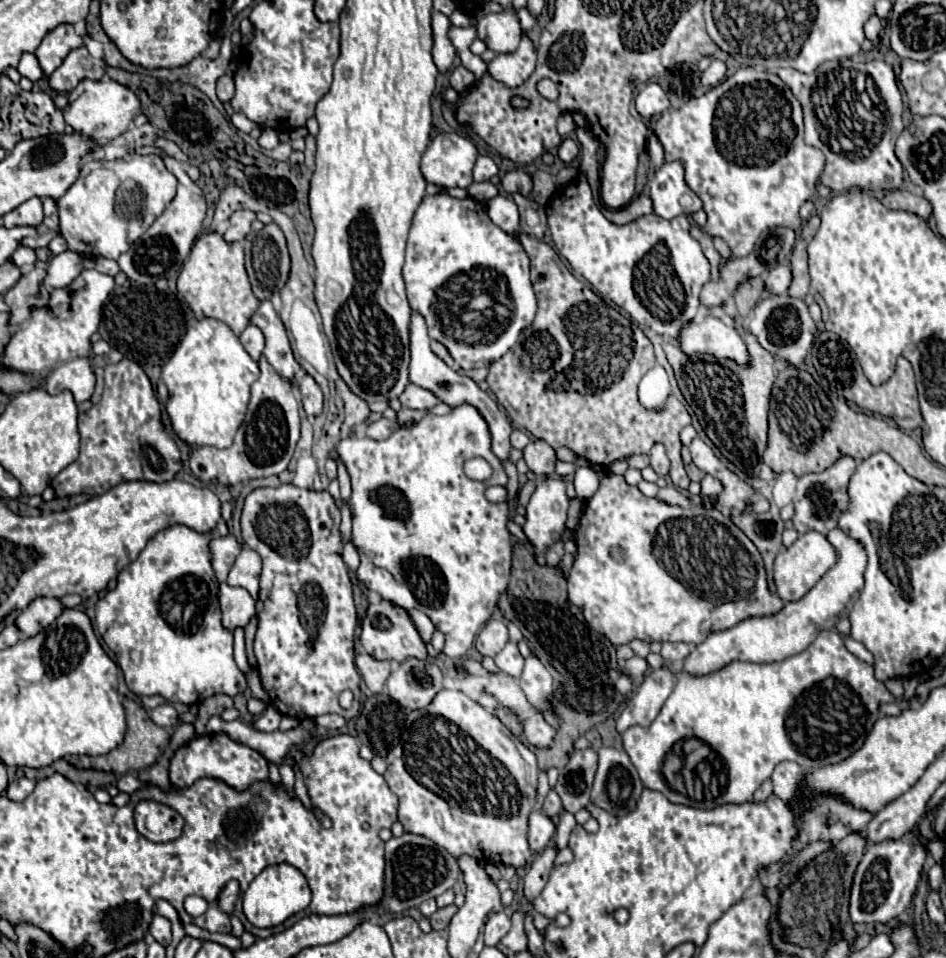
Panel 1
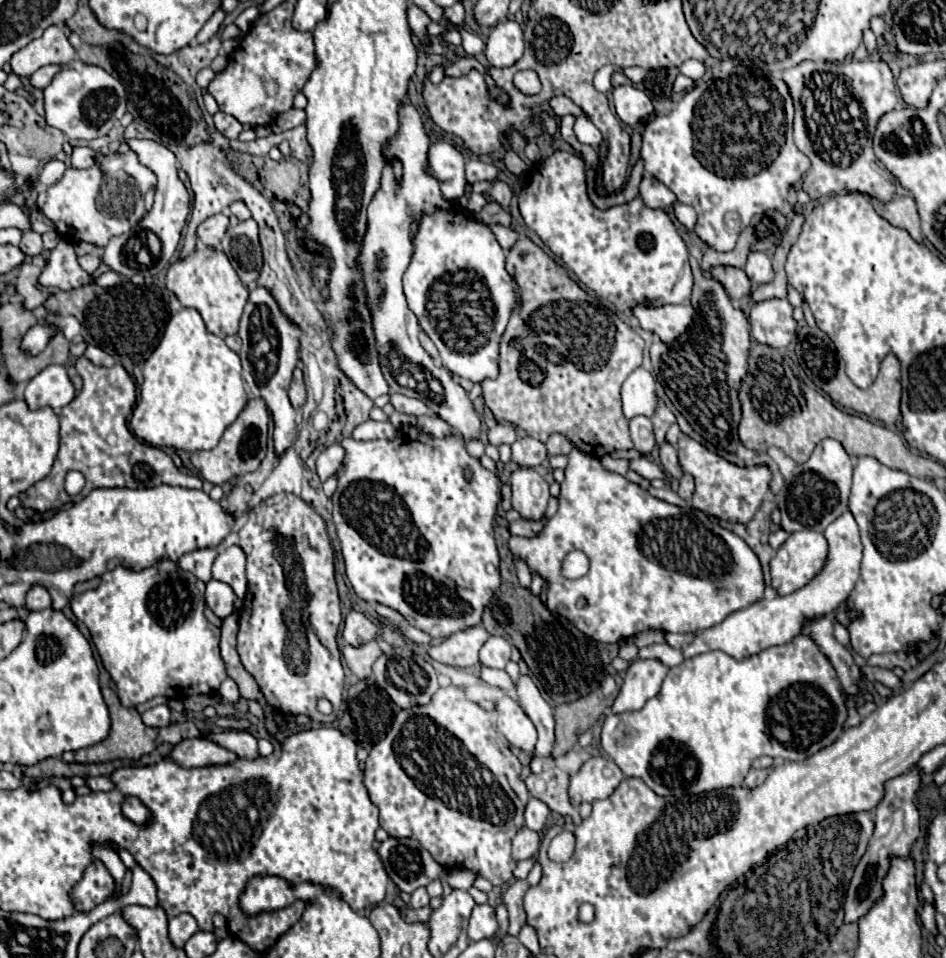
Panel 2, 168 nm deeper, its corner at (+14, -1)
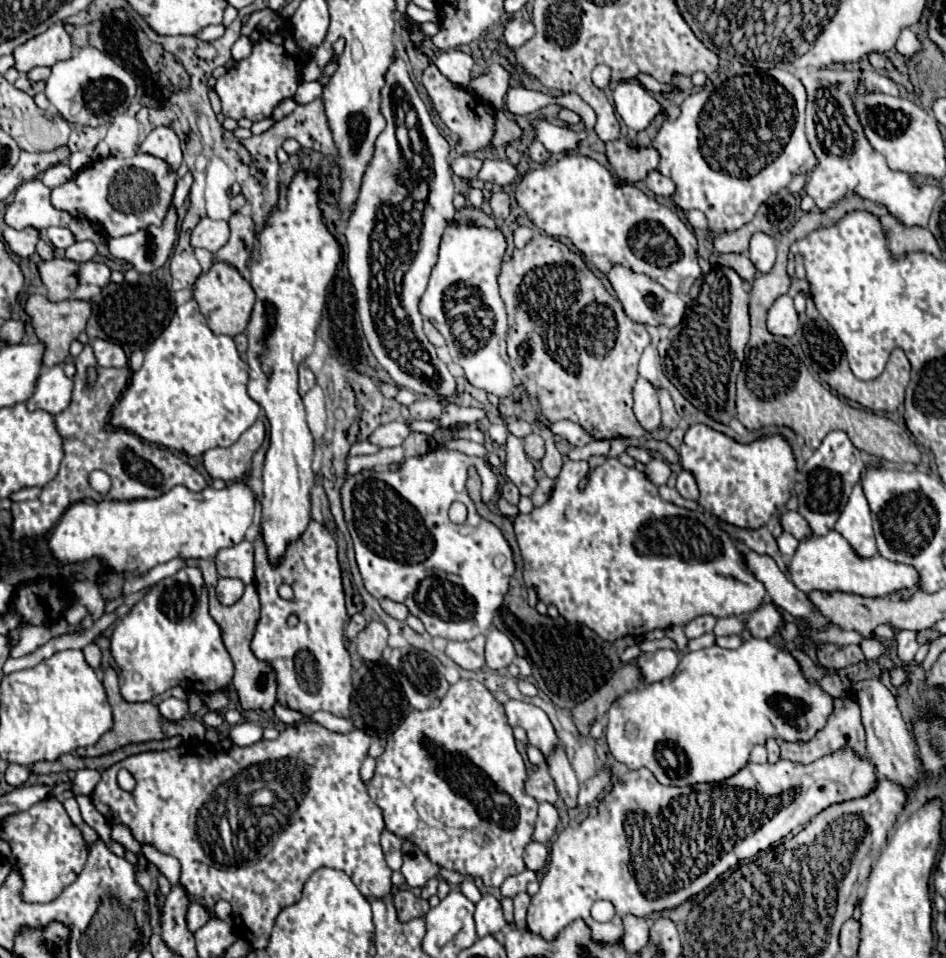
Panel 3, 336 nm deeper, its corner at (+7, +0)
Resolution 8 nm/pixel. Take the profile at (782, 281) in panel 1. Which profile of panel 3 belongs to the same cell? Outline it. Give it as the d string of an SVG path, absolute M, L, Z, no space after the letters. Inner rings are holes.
M755 232L749 244L749 260L759 272L769 272L775 264L775 240L765 232Z

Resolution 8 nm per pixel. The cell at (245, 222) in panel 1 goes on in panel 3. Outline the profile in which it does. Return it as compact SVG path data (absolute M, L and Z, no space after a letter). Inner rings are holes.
M203 218L191 232L191 246L217 252L229 240L229 226L225 220Z

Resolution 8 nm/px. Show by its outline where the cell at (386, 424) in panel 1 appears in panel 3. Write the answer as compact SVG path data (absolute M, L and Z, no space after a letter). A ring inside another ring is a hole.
M395 420L395 422L391 422L391 424L379 426L379 428L371 434L369 442L377 444L379 448L395 448L395 446L401 446L407 436L409 436L409 428L407 428L401 420Z

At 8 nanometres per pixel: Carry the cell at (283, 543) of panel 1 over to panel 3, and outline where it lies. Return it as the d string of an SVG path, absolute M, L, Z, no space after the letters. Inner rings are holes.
M311 520L307 532L299 538L299 542L291 544L283 556L283 562L273 568L267 560L265 544L263 538L257 536L253 542L255 546L255 586L261 598L261 620L257 624L251 648L257 658L267 660L273 664L277 672L277 702L281 706L287 706L291 710L301 712L303 716L311 716L317 710L331 712L341 718L351 716L351 697L353 693L352 686L352 663L349 658L349 652L345 648L343 640L343 628L348 621L347 610L345 610L345 596L343 596L343 586L341 586L341 570L337 562L337 544L333 536L327 532L327 528L321 522ZM281 584L289 584L295 592L295 602L287 602L277 594L277 588ZM289 614L299 616L299 624L289 628L285 624Z

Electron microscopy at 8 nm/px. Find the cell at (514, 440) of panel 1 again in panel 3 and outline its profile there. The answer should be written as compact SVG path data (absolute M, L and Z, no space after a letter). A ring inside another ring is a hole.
M511 420L511 422L507 424L507 430L509 430L511 434L515 434L517 438L525 438L527 434L533 432L533 426L531 426L529 422L525 422L525 420Z

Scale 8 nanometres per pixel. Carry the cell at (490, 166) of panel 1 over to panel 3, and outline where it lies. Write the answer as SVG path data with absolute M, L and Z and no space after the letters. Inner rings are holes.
M485 160L483 168L479 172L479 178L483 182L509 186L517 178L517 168L509 160Z

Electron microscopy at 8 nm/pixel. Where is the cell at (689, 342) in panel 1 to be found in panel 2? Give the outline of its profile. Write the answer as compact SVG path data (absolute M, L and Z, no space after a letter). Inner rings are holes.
M664 305L664 307L636 307L632 313L638 317L642 329L656 333L666 345L672 345L680 333L694 325L696 311L692 305Z

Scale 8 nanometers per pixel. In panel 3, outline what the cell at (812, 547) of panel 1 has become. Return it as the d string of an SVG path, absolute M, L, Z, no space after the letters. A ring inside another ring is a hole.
M831 530L825 536L811 536L805 542L801 542L789 564L789 574L793 584L803 592L841 590L865 598L885 598L893 592L911 590L913 586L919 586L919 574L915 572L915 568L887 560L879 554L871 558L861 558L835 530Z

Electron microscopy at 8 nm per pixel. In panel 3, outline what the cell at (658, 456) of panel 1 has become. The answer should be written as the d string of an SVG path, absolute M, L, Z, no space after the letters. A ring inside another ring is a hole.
M639 376L633 388L633 398L635 398L635 416L641 422L641 426L647 432L657 430L661 426L661 412L653 384Z

